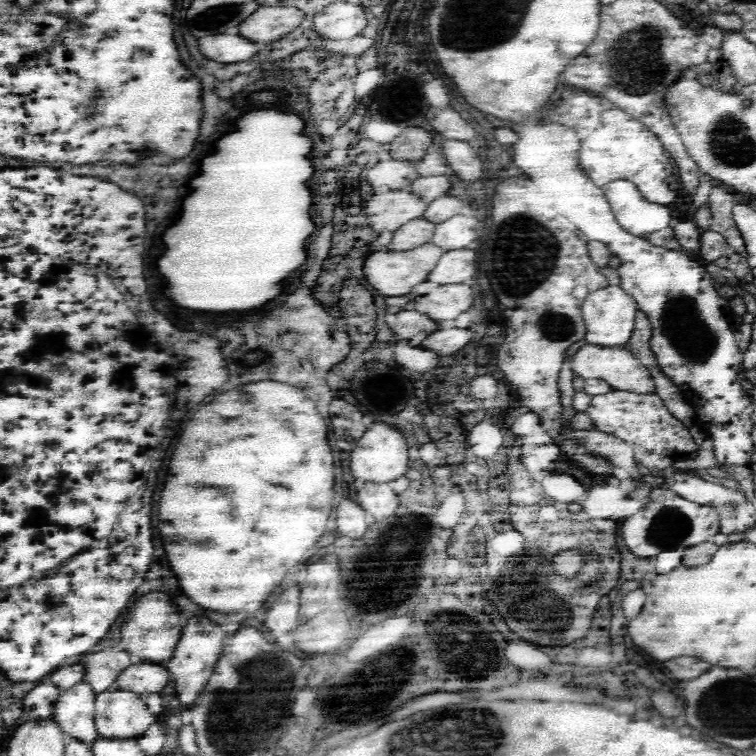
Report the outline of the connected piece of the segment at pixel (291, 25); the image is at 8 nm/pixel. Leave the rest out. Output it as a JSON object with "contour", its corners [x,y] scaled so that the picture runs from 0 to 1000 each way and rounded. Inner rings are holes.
{"contour":[[[341,8],[331,21],[323,21],[315,32],[315,48],[333,53],[336,58],[357,58],[392,40],[402,16],[392,8]]]}

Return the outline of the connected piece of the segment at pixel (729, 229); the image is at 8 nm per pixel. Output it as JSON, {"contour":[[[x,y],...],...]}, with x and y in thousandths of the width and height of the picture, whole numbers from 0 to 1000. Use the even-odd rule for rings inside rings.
{"contour":[[[947,243],[942,249],[939,257],[939,275],[942,275],[942,286],[944,291],[939,294],[939,304],[947,310],[955,310],[966,328],[976,331],[976,333],[987,333],[987,320],[971,294],[971,254],[963,251],[960,246]]]}

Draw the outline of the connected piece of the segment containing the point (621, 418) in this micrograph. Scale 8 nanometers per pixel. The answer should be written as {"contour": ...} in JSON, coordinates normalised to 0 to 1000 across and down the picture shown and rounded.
{"contour":[[[810,516],[807,521],[786,524],[780,532],[780,540],[775,542],[783,553],[783,569],[812,574],[823,582],[828,582],[836,593],[849,590],[852,595],[860,595],[860,601],[886,603],[886,606],[907,606],[915,598],[923,598],[923,590],[918,587],[918,579],[910,569],[910,563],[897,556],[876,524],[870,521],[844,521],[844,519],[825,519],[825,516]]]}

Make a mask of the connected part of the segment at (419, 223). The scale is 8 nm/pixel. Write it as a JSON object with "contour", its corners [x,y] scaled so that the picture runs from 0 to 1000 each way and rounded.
{"contour":[[[561,288],[545,291],[545,294],[540,294],[537,299],[532,299],[532,302],[526,302],[521,307],[516,331],[537,331],[540,333],[540,331],[545,331],[550,325],[571,320],[574,307],[577,307],[577,296],[571,296],[571,294],[561,291]]]}

